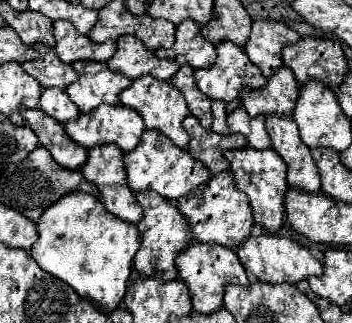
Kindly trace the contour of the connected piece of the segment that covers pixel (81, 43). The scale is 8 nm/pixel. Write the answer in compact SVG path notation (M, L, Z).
M54 21L56 55L72 65L74 61L100 61L106 63L116 53L116 43L94 43L86 35L80 35L70 21Z

